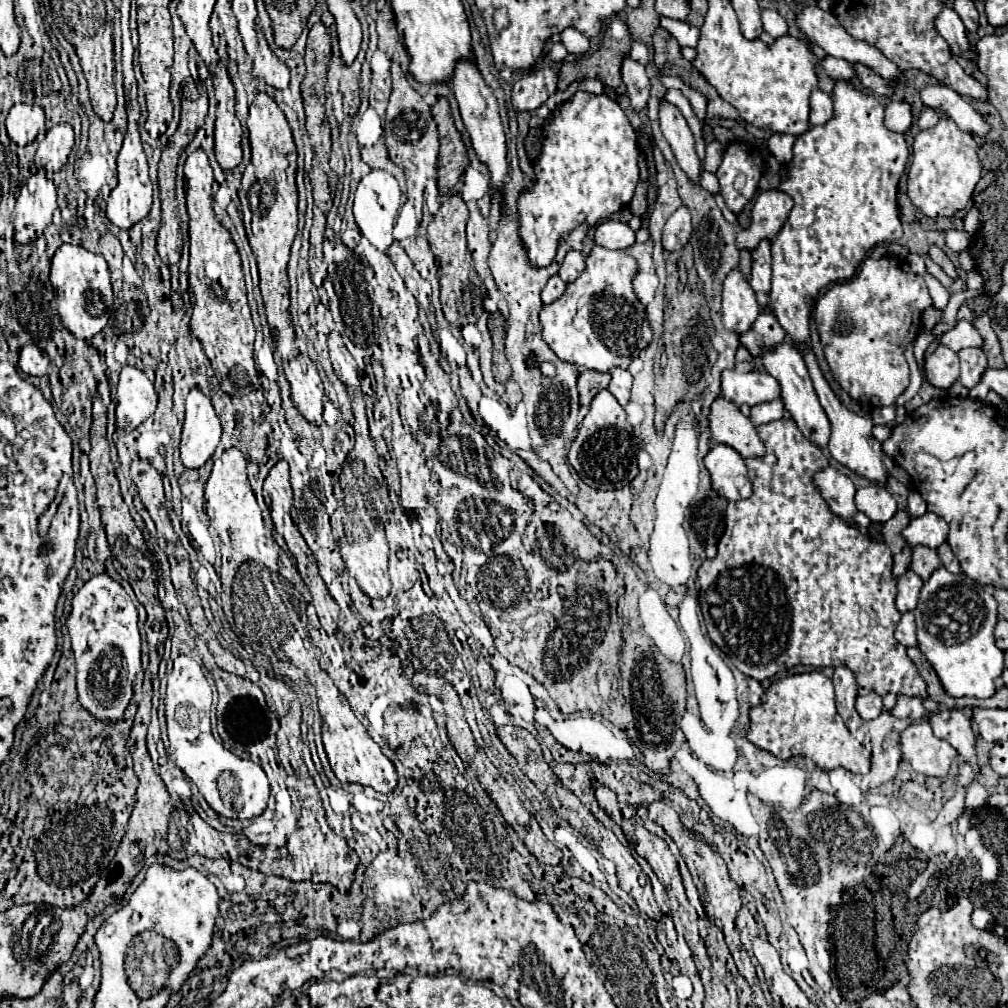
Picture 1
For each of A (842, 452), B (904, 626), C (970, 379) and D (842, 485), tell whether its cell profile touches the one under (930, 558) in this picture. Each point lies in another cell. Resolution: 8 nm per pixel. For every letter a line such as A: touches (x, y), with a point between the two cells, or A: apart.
A: apart
B: apart
C: apart
D: apart

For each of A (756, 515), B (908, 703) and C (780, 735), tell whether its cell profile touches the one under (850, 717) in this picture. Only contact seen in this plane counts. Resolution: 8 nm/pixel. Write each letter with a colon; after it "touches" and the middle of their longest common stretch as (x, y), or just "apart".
A: touches (852, 672)
B: apart
C: touches (836, 708)

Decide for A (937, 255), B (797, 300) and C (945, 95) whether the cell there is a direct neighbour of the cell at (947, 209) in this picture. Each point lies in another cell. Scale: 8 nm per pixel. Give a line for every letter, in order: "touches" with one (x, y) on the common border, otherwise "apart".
A: apart
B: touches (906, 167)
C: touches (957, 124)

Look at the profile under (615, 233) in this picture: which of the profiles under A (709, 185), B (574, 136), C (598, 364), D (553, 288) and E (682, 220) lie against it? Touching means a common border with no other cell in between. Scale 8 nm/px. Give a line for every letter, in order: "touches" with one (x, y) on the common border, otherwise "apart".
A: apart
B: touches (602, 222)
C: touches (610, 248)
D: apart
E: apart

